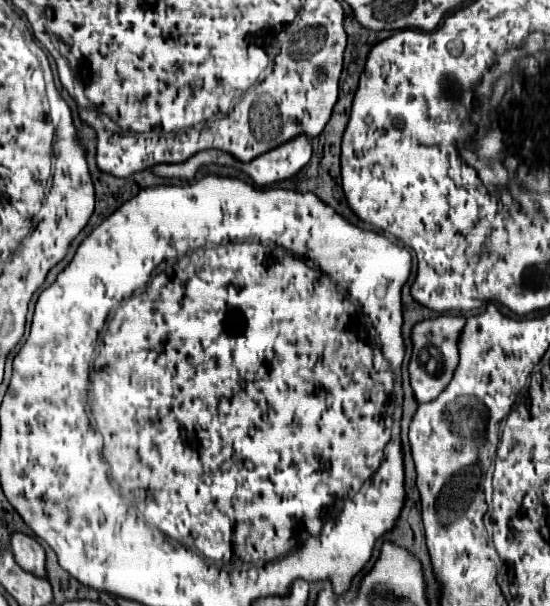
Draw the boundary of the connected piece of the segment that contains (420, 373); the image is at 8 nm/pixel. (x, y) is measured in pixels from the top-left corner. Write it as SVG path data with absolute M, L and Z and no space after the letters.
M440 315L436 319L424 319L412 329L412 359L410 359L410 383L418 403L434 401L452 381L454 371L458 367L458 341L462 329L466 325L466 317L462 315Z

